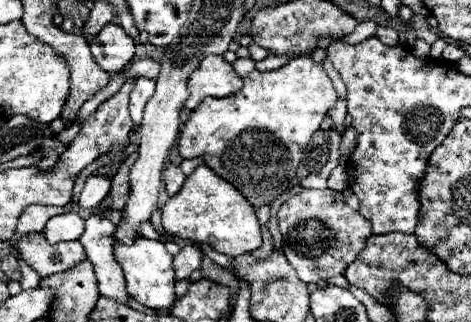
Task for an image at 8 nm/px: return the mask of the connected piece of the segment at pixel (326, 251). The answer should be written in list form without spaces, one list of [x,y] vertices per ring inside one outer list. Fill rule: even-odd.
[[[302,190],[300,194],[288,198],[282,208],[278,210],[278,224],[282,232],[282,250],[296,270],[298,278],[306,284],[316,284],[320,280],[344,274],[346,268],[358,258],[360,250],[366,246],[366,238],[372,234],[370,222],[352,210],[344,200],[342,194],[336,190]]]

